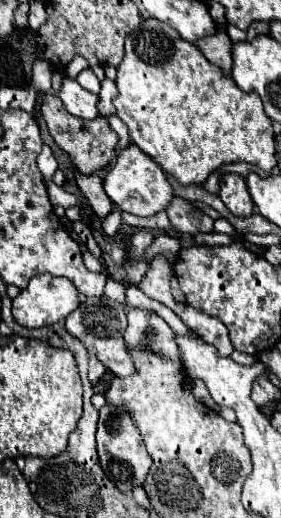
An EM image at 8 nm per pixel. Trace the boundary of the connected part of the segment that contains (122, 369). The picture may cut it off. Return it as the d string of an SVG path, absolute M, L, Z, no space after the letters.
M107 296L101 298L85 298L79 308L67 316L67 332L81 340L89 354L97 356L115 376L131 376L135 372L135 362L129 356L123 344L123 332L127 328L127 316L121 304L109 300Z

